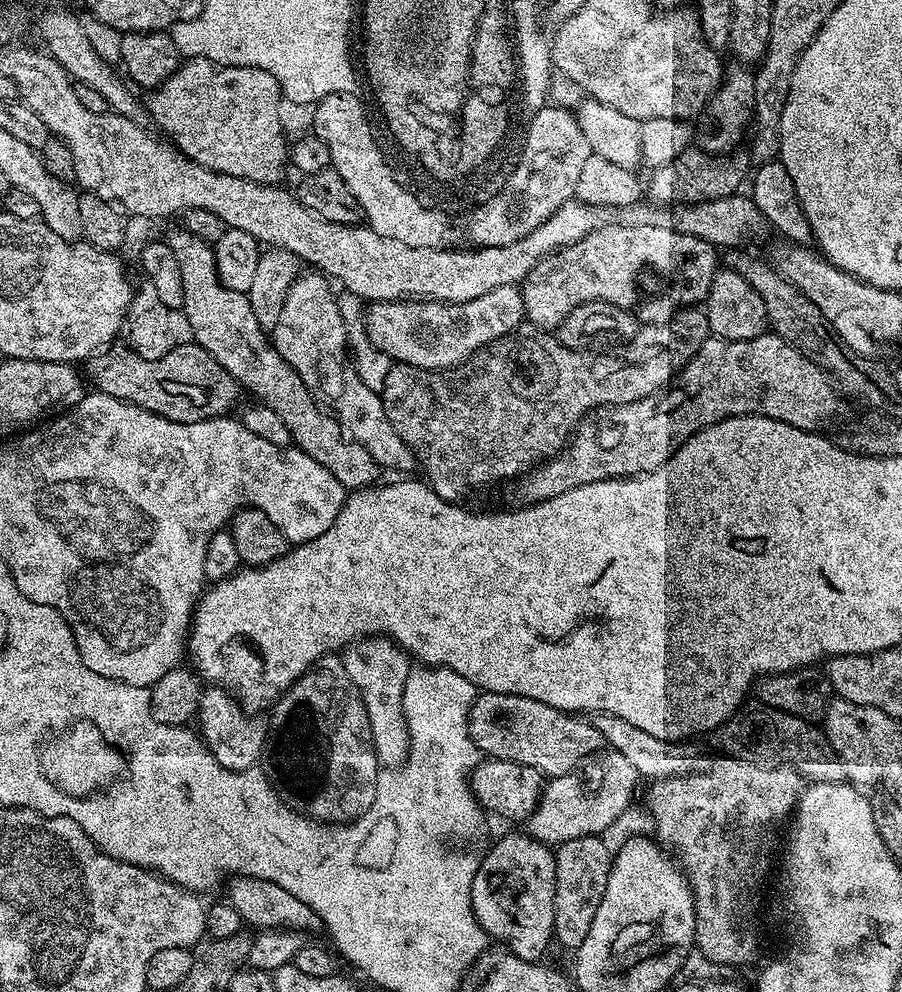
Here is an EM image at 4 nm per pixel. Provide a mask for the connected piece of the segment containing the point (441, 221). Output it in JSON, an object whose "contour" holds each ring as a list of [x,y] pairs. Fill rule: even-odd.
{"contour":[[[330,94],[315,105],[310,124],[314,135],[322,138],[330,146],[332,167],[342,174],[342,182],[350,186],[350,194],[358,198],[360,210],[367,227],[373,228],[386,238],[394,238],[406,246],[415,248],[441,247],[444,235],[448,232],[448,220],[440,212],[427,208],[418,197],[404,187],[393,176],[387,161],[371,134],[367,116],[358,98],[351,94]]]}

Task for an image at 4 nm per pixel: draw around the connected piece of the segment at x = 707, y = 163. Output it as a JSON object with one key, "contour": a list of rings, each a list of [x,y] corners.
{"contour":[[[690,146],[674,162],[655,169],[651,173],[652,181],[647,181],[646,196],[656,206],[683,206],[701,204],[707,200],[717,200],[739,193],[740,183],[745,183],[750,172],[750,160],[747,155],[722,154],[716,157],[700,151],[699,147]]]}

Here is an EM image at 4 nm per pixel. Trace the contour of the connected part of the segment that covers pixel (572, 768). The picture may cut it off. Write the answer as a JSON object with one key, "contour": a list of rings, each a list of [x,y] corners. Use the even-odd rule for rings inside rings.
{"contour":[[[480,692],[468,715],[468,733],[485,757],[534,766],[545,778],[551,778],[577,771],[583,760],[595,757],[605,747],[595,723],[584,720],[587,719],[546,706],[546,702],[534,702],[534,698]]]}

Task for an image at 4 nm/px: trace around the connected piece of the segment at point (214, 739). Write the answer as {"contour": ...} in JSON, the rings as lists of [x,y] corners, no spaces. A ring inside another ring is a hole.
{"contour":[[[208,686],[200,693],[200,708],[195,719],[200,720],[198,735],[205,746],[214,754],[214,758],[226,770],[246,770],[257,767],[266,752],[266,728],[263,723],[255,720],[232,693],[219,686]]]}

